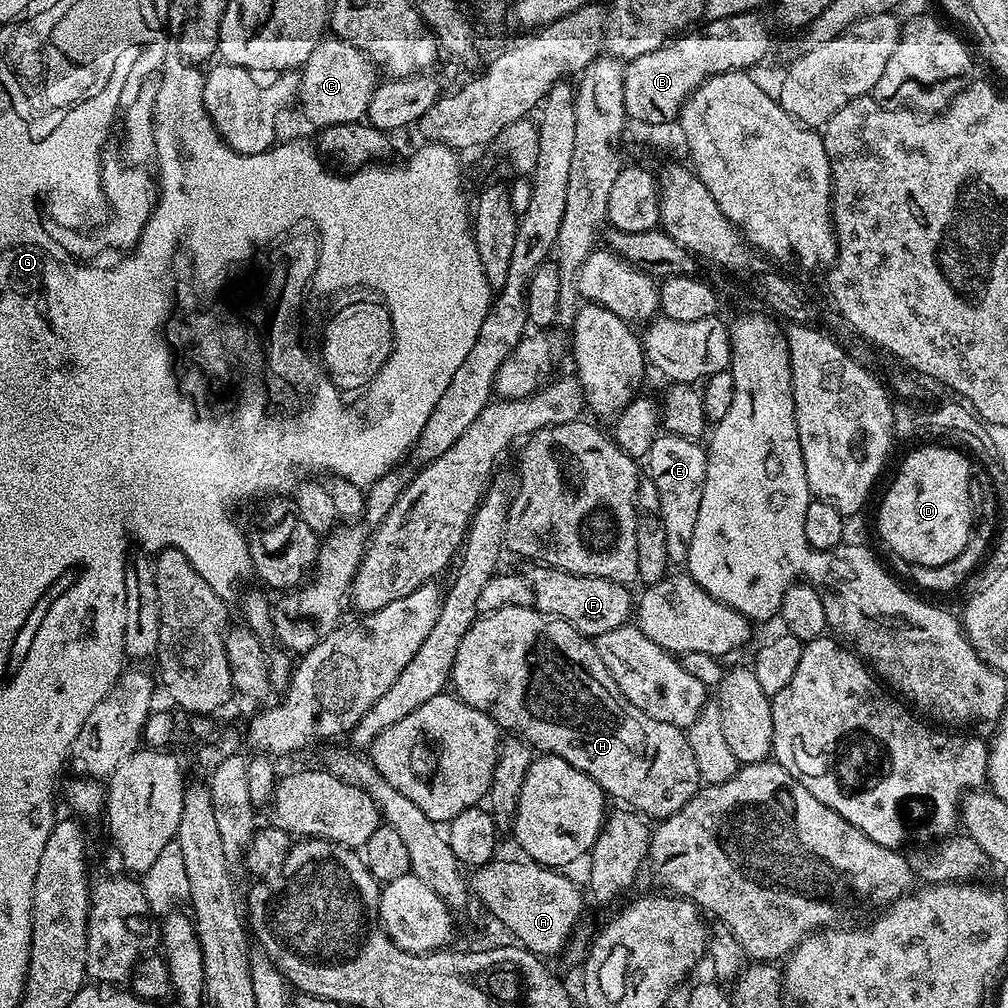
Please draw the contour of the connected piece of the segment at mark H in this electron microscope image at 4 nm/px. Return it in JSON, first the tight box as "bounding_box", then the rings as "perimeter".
{"bounding_box":[450,607,702,822],"perimeter":[[[535,607],[499,608],[496,612],[484,614],[477,618],[470,626],[468,633],[461,638],[461,646],[458,647],[457,658],[450,675],[450,684],[455,695],[470,706],[482,710],[501,729],[521,736],[527,744],[532,745],[537,753],[557,756],[566,762],[570,762],[570,766],[582,770],[587,776],[594,778],[596,785],[611,799],[613,796],[614,799],[621,800],[624,803],[621,805],[631,805],[639,815],[645,818],[653,816],[653,821],[656,822],[665,820],[667,816],[672,816],[678,810],[685,808],[702,787],[698,762],[694,760],[694,750],[690,750],[690,742],[685,729],[675,728],[666,722],[658,722],[654,718],[650,718],[650,714],[638,710],[638,706],[631,704],[622,694],[622,690],[618,690],[618,682],[614,682],[610,670],[606,670],[606,662],[602,662],[595,643],[589,637],[577,630],[568,621],[549,618],[537,612]]]}

